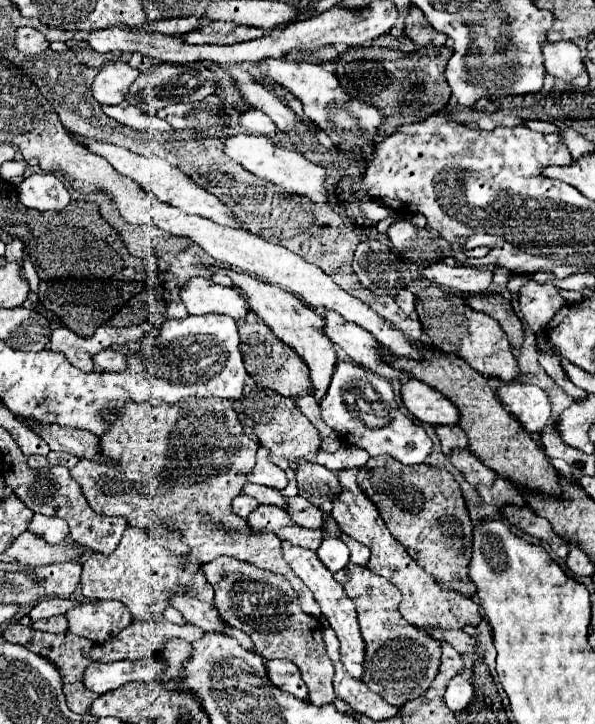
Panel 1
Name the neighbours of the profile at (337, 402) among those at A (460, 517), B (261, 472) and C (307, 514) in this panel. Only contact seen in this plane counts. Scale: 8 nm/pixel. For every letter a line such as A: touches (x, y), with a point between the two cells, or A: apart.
A: touches (398, 460)
B: apart
C: apart

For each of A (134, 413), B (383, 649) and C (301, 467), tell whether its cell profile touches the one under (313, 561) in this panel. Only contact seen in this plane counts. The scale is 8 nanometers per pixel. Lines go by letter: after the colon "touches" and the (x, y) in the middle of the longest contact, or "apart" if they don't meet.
A: touches (299, 578)
B: touches (358, 627)
C: apart

